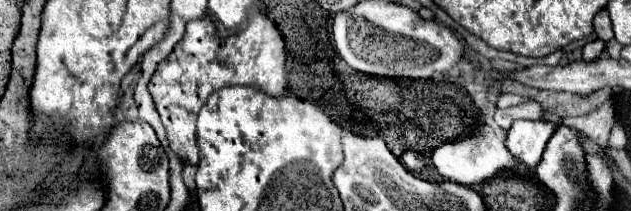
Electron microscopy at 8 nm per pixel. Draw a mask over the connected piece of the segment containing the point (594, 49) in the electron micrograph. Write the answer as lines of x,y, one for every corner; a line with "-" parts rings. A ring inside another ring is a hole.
601,39
587,43
587,45
583,47
583,57
585,57
585,61
593,61
593,57
599,57
599,55
603,53
603,49
605,49
605,43
603,43

